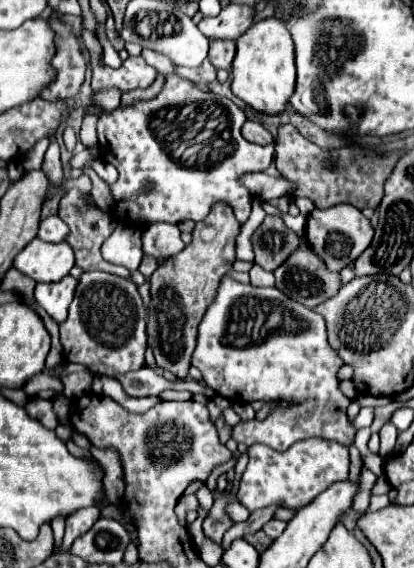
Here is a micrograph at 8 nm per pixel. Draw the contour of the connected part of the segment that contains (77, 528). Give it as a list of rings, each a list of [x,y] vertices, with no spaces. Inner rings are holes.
[[[84,507],[84,509],[78,509],[76,513],[70,513],[66,519],[66,533],[64,533],[62,549],[68,551],[68,545],[72,545],[76,537],[86,533],[96,523],[98,517],[100,517],[98,507]]]

